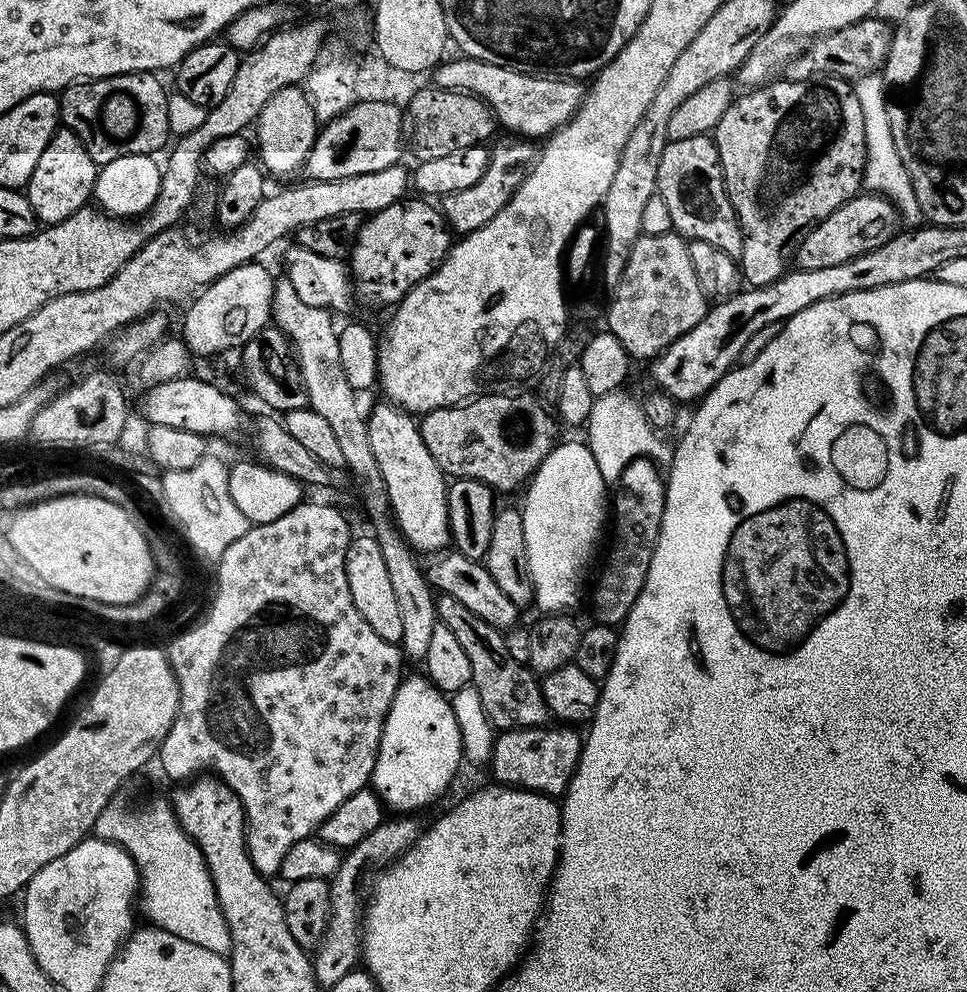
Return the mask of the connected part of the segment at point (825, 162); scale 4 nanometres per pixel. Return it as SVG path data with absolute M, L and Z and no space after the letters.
M773 79L769 83L761 84L758 88L745 91L743 93L745 96L737 95L726 110L726 114L722 114L714 130L716 149L724 175L724 189L728 192L730 202L736 207L736 219L739 220L740 229L744 235L742 254L738 257L738 263L743 279L753 288L774 282L779 276L784 275L786 271L784 256L791 257L797 251L799 241L803 240L813 228L818 227L830 214L834 214L834 210L838 210L861 191L866 166L866 122L853 85L848 82L836 82L833 83L836 84L833 88L827 88L826 85L820 84L824 82L779 79Z

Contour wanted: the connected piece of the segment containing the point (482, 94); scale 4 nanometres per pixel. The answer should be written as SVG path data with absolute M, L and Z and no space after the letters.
M449 59L435 69L435 87L449 88L455 92L471 92L480 100L485 100L503 127L505 124L512 134L519 134L524 138L547 138L557 132L580 109L580 101L586 91L585 85L575 80L519 72L513 68L487 64L484 60L459 59Z

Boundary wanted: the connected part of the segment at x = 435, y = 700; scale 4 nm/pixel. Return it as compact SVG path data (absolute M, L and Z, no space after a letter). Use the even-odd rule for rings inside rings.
M405 675L394 694L370 781L385 809L393 808L396 814L419 813L419 808L438 799L451 786L464 756L451 699L439 692L427 675L419 675Z

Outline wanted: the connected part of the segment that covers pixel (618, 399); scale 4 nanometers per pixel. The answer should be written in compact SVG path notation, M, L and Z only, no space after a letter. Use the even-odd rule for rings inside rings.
M621 390L595 397L586 425L588 449L594 454L594 462L598 462L598 470L602 470L602 478L608 486L619 481L622 470L626 470L630 462L641 458L656 458L664 448L663 442L656 437L659 436L657 429L646 418L643 407L637 401L635 404L626 393Z

